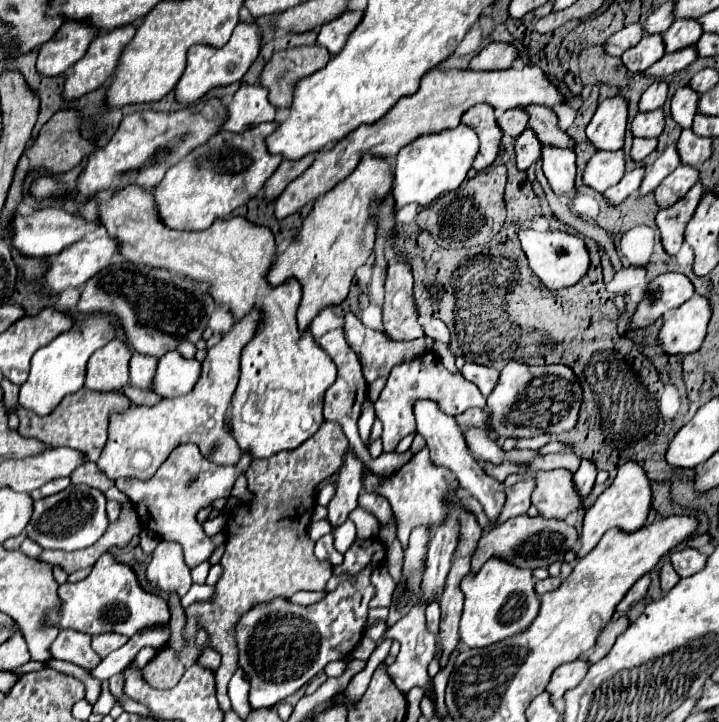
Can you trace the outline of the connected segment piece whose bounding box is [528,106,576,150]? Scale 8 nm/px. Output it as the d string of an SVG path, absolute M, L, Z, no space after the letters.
M532 106L532 108L528 108L528 114L530 114L528 126L532 126L532 130L540 136L542 144L574 150L576 142L558 126L558 116L554 114L552 108Z

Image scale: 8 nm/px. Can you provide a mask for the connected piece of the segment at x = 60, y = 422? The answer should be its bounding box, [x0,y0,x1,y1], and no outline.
[18,388,132,462]

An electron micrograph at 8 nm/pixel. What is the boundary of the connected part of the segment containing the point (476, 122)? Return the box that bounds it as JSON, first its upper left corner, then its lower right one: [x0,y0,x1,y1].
[462,104,502,172]

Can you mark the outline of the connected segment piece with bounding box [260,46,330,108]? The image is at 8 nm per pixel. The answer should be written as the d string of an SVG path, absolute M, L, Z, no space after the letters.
M298 46L276 52L266 64L260 84L270 90L270 102L276 108L288 108L294 100L298 80L314 74L328 64L328 50L322 46Z

